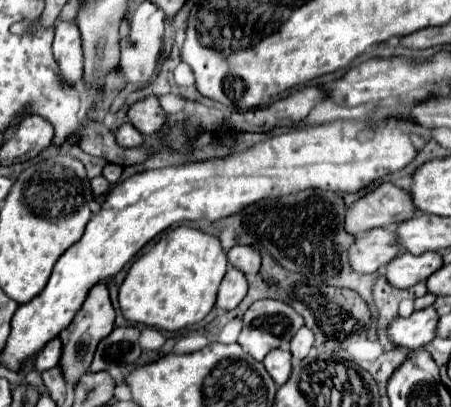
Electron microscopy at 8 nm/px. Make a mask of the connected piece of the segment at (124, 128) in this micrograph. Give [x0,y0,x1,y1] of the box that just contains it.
[114,123,144,147]

